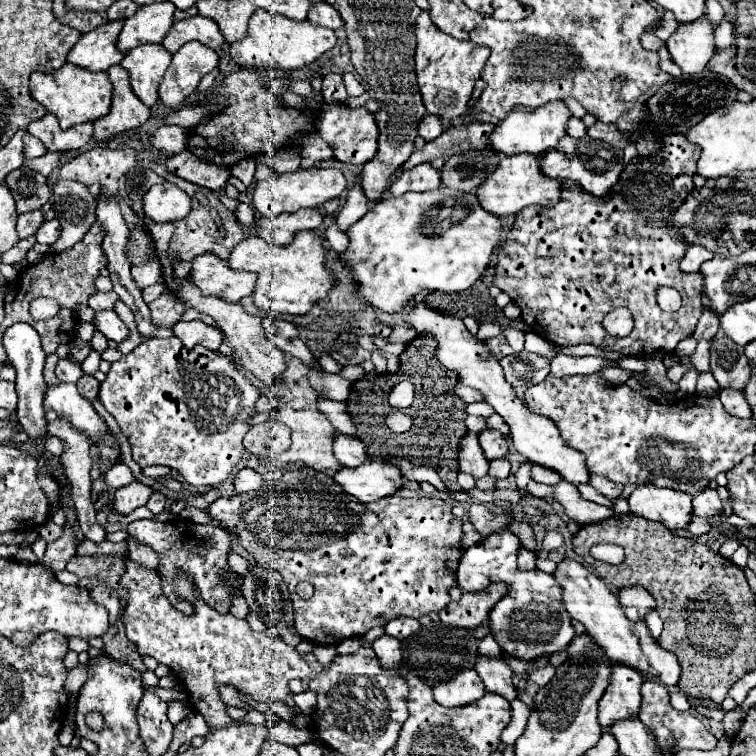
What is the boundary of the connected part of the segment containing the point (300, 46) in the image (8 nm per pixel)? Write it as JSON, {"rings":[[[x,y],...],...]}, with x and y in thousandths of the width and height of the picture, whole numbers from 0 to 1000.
{"rings":[[[339,12],[331,22],[328,44],[320,54],[304,60],[304,75],[320,89],[368,89],[373,94],[386,94],[415,83],[426,70],[444,60],[444,44],[429,38],[426,33],[413,33],[410,28],[386,28],[352,12]]]}

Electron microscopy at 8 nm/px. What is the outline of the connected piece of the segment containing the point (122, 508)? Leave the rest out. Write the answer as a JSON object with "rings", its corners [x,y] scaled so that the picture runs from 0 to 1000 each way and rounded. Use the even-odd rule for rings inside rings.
{"rings":[[[177,636],[151,652],[151,676],[159,681],[172,681],[177,673],[193,668],[198,660],[201,647],[196,642],[188,642],[185,636]]]}

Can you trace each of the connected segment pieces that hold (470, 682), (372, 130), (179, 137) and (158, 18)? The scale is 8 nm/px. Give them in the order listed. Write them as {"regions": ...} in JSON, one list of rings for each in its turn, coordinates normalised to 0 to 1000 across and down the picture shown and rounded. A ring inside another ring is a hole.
{"regions":[[[[627,885],[606,890],[601,898],[574,909],[574,925],[585,935],[614,935],[640,922],[640,903]]],[[[455,136],[447,139],[426,139],[426,149],[421,155],[421,176],[429,187],[442,192],[442,202],[444,210],[452,216],[463,216],[463,218],[481,218],[481,213],[492,213],[492,208],[497,205],[497,181],[500,181],[500,171],[497,171],[497,160],[495,155],[481,144],[466,144]]],[[[214,165],[201,181],[201,192],[225,205],[243,200],[246,187],[249,187],[249,173],[241,168],[233,168],[233,165]]],[[[222,1],[185,9],[180,20],[164,28],[164,38],[153,54],[159,70],[169,70],[190,57],[212,57],[230,30],[230,15],[230,7]]]]}

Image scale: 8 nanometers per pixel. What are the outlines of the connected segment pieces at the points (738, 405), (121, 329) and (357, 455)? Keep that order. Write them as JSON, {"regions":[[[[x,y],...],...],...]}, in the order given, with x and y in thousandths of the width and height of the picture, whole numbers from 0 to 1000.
{"regions":[[[[955,515],[955,517],[952,517],[952,530],[955,530],[955,536],[958,536],[958,541],[960,541],[963,546],[968,546],[968,549],[974,549],[974,552],[984,552],[984,554],[995,552],[995,544],[992,544],[992,538],[989,538],[981,517]]],[[[130,411],[127,414],[127,435],[153,454],[169,448],[169,443],[172,443],[169,433],[159,425],[159,419],[151,411]]],[[[444,575],[442,581],[442,602],[455,618],[471,618],[481,615],[484,607],[484,591],[479,583],[458,578],[458,575]]]]}

